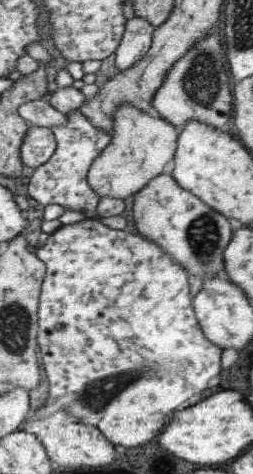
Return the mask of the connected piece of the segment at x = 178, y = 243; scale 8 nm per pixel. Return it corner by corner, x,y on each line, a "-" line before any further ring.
166,169
155,178
151,178
138,192
133,195
132,217
137,235
153,242
175,262
188,275
197,275
203,280
223,270
223,250
231,237
231,225
221,213
207,207
193,192
179,187
173,176

